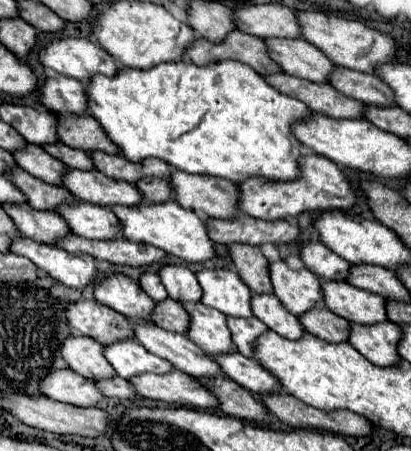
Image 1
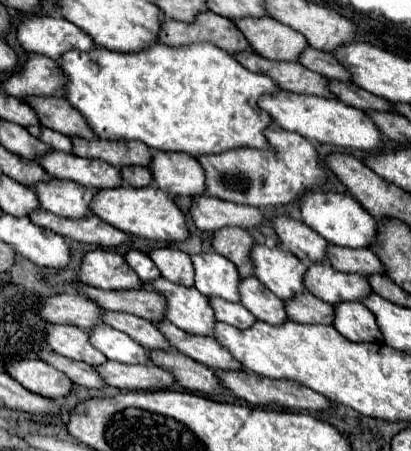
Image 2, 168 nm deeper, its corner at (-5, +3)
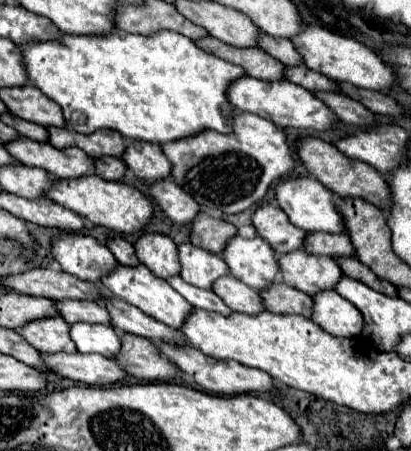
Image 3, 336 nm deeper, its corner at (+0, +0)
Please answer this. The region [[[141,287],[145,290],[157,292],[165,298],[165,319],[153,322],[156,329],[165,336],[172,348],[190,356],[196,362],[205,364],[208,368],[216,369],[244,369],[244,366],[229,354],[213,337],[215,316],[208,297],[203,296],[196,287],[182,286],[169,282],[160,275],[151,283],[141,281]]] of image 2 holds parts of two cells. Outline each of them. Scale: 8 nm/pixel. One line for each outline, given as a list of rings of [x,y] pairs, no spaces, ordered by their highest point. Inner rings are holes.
[[[162,275],[151,283],[141,281],[141,287],[165,298],[165,320],[184,332],[213,337],[214,310],[208,297],[203,296],[196,287],[169,282]]]
[[[169,320],[153,322],[156,329],[165,336],[172,348],[190,356],[196,362],[205,364],[208,368],[216,369],[244,369],[244,366],[229,354],[214,337],[198,336],[184,332]]]

